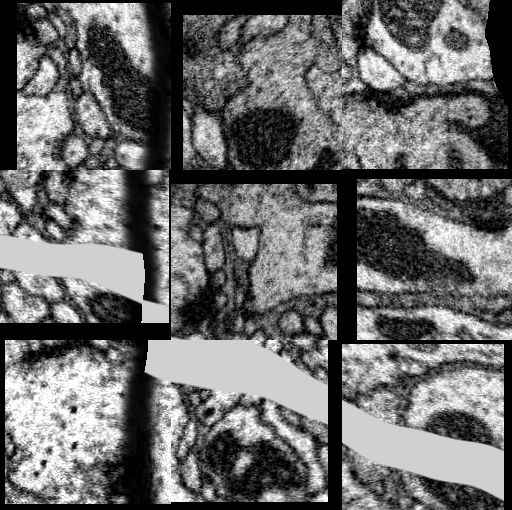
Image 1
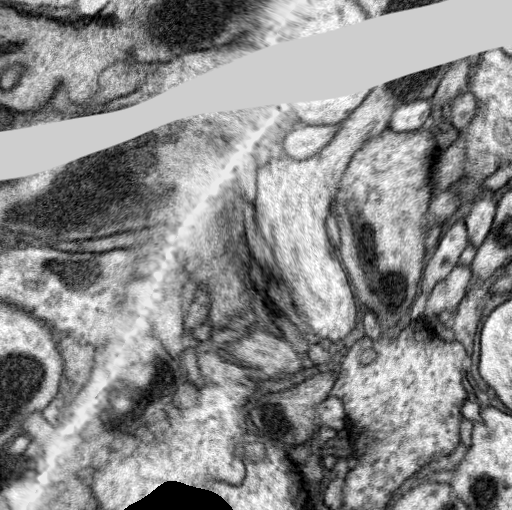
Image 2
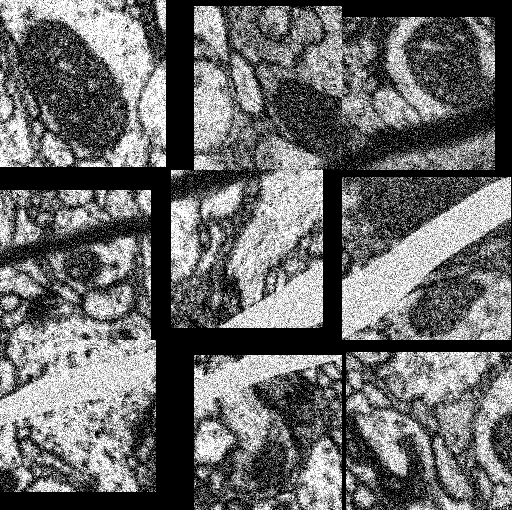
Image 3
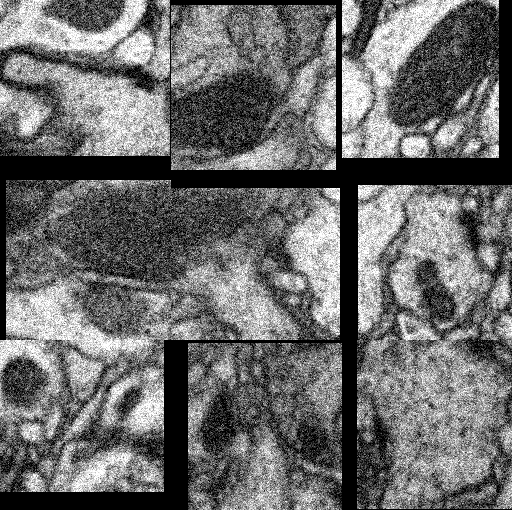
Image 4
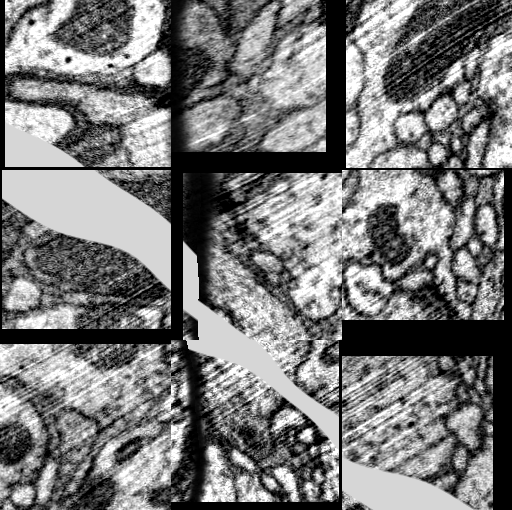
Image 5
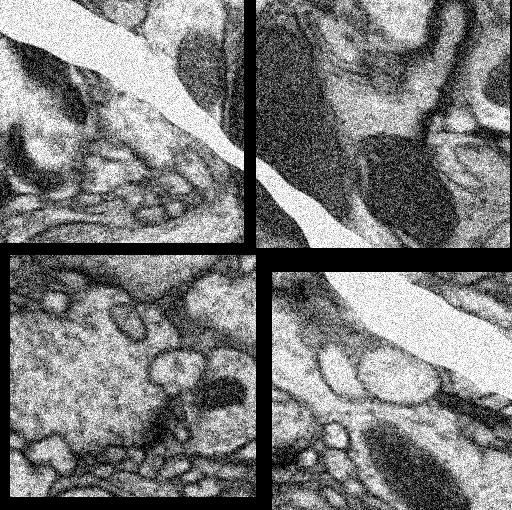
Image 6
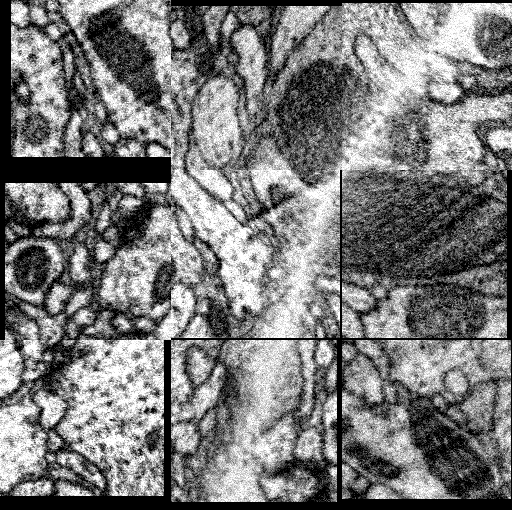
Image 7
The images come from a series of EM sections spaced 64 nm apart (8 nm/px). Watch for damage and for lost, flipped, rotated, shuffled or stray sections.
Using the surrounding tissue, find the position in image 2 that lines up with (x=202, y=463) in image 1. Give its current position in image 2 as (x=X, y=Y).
(x=171, y=380)

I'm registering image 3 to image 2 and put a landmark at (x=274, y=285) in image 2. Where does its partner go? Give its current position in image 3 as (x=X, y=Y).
(x=218, y=225)

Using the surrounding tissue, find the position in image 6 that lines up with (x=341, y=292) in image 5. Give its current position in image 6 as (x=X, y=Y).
(x=203, y=327)

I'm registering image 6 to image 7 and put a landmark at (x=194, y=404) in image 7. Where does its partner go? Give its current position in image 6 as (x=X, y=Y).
(x=89, y=305)

